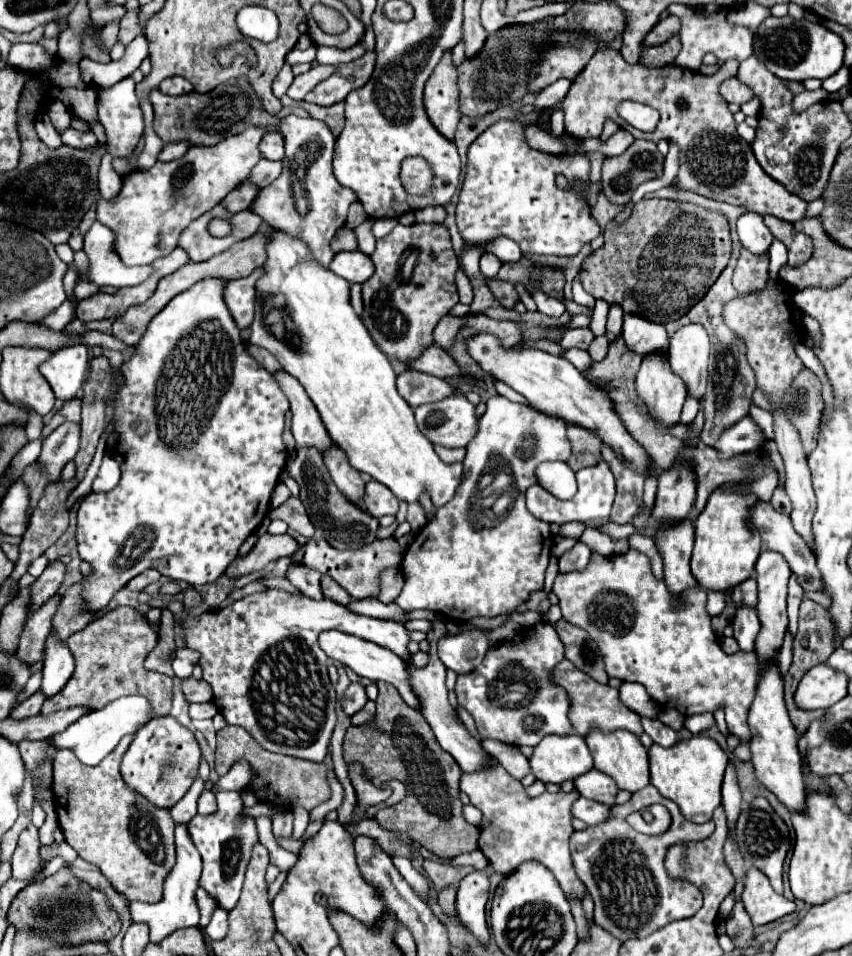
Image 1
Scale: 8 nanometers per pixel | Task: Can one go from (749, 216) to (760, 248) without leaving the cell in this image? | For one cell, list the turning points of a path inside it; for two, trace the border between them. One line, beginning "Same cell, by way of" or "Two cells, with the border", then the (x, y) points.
Same cell, by way of (756, 244)

